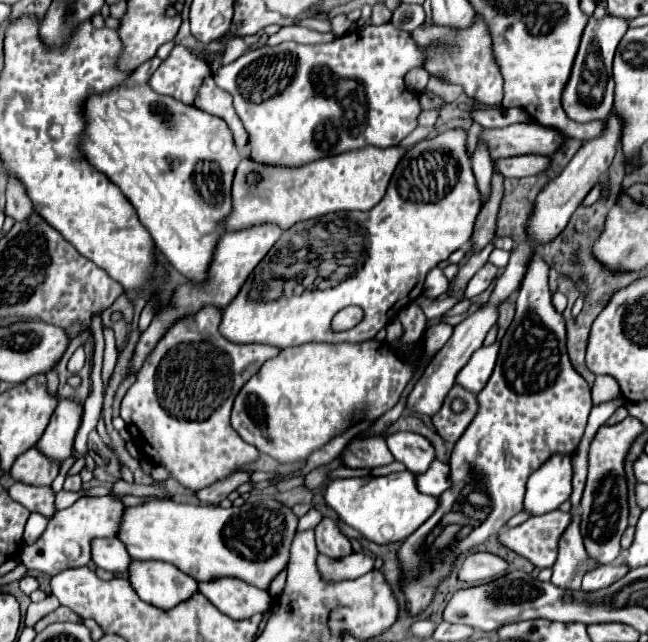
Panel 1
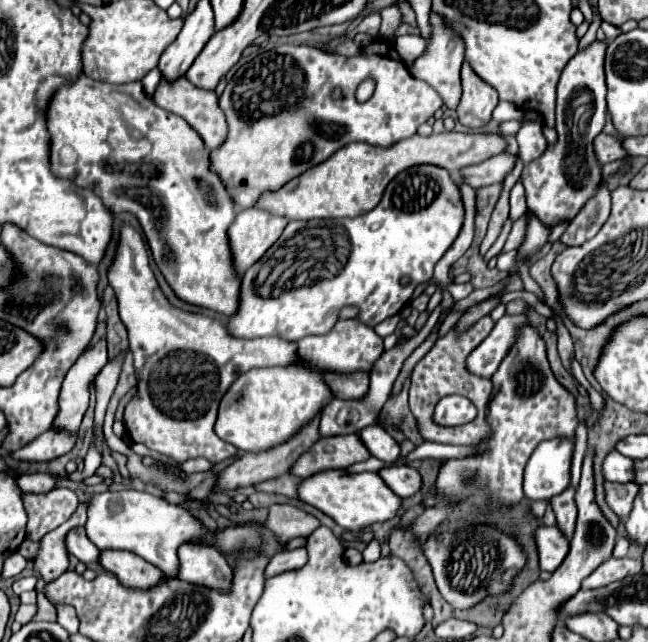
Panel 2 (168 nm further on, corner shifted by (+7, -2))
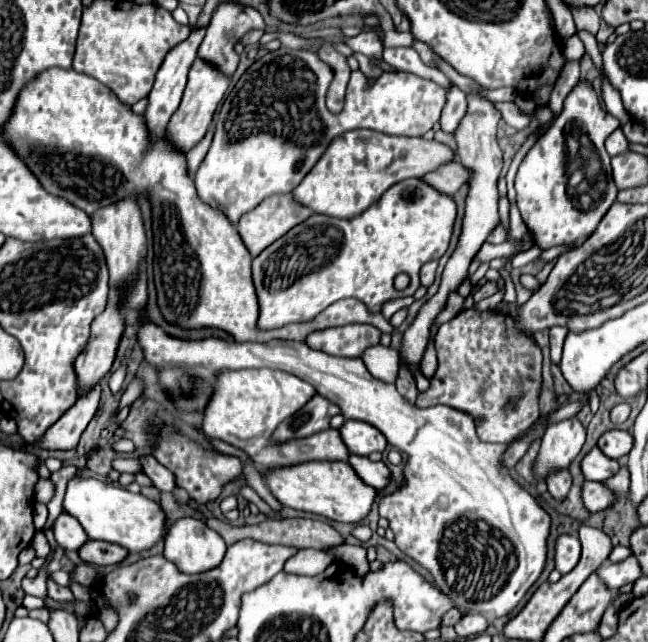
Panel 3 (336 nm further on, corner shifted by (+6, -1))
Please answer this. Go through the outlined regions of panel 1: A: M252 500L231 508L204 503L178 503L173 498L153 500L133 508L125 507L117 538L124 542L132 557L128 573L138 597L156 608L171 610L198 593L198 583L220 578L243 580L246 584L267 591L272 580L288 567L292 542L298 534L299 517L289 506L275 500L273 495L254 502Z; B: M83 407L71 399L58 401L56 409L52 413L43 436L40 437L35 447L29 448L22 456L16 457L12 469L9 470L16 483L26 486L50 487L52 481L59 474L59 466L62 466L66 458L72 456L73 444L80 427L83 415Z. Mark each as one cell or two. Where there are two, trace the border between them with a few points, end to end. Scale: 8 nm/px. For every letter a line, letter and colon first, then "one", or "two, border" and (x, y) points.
A: two, border (133, 561), (135, 559), (154, 559), (168, 562), (198, 582)
B: two, border (35, 446), (40, 452), (59, 465)

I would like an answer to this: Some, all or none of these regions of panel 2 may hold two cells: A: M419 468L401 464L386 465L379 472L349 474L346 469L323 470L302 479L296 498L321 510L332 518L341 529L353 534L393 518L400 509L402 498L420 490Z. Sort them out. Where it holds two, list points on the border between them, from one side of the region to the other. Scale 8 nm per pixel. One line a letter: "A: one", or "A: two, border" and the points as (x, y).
A: two, border (377, 473), (380, 479), (401, 499)

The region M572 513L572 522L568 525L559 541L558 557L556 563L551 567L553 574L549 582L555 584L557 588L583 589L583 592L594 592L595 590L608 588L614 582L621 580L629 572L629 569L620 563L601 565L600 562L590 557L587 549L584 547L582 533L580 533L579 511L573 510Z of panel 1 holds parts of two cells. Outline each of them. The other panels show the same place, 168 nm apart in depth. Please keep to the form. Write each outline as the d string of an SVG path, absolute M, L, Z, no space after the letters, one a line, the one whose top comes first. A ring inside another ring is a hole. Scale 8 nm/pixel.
M573 510L572 522L562 534L559 541L559 551L556 563L551 567L552 584L557 588L581 589L582 579L590 570L600 568L600 562L588 555L584 547L582 533L580 533L580 515L578 510Z
M620 563L600 565L600 568L590 570L584 575L581 589L583 589L583 592L594 592L595 590L608 588L614 582L621 580L627 572L629 572L629 569Z

